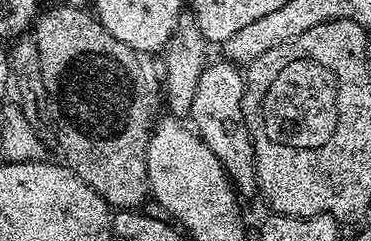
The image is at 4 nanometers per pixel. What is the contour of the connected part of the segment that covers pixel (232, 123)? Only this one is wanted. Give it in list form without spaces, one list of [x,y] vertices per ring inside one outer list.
[[[218,59],[215,65],[207,64],[196,86],[188,117],[190,121],[194,120],[193,128],[223,165],[231,185],[245,198],[258,193],[258,176],[254,141],[250,138],[242,110],[243,88],[244,73],[239,66],[225,59]]]

